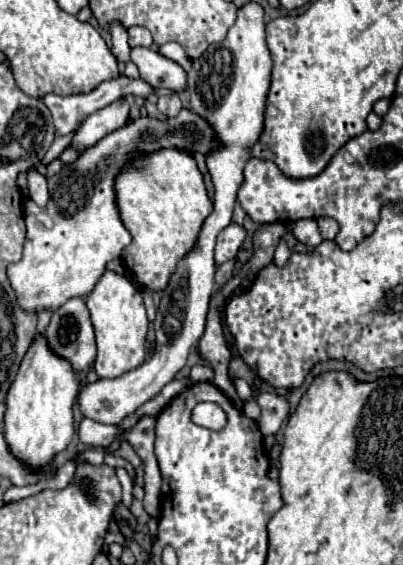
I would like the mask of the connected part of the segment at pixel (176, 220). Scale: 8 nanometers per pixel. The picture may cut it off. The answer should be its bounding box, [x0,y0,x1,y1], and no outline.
[113,149,213,291]

